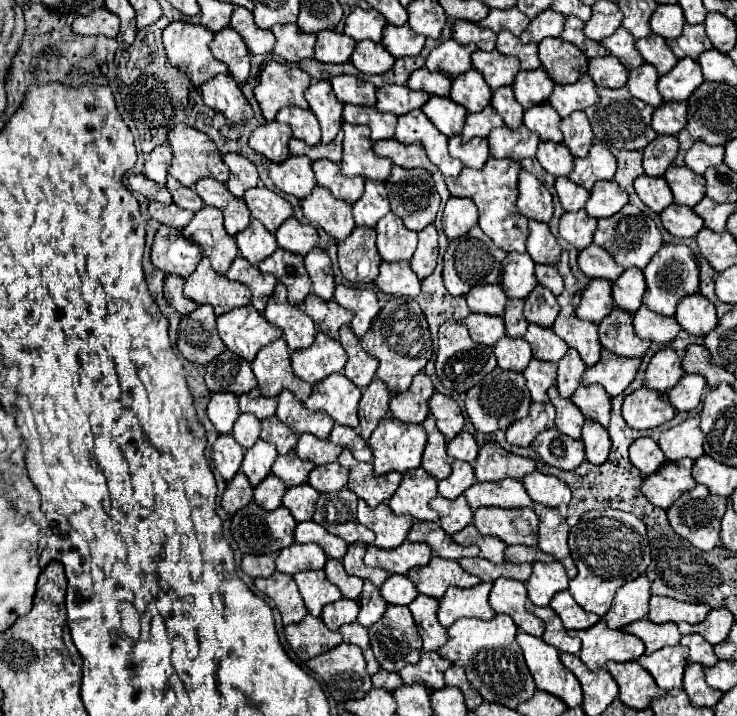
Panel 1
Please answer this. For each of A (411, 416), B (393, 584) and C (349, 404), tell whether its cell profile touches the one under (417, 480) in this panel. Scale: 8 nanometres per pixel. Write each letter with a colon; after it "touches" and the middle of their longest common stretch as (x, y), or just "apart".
A: apart
B: apart
C: apart

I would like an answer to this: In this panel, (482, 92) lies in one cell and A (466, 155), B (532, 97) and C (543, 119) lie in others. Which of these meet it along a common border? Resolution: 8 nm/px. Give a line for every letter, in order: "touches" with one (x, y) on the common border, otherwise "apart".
A: apart
B: apart
C: apart

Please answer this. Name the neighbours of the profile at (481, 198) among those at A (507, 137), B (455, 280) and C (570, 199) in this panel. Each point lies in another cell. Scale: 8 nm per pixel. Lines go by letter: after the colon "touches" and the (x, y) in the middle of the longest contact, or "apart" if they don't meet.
A: touches (505, 158)
B: touches (491, 239)
C: apart

